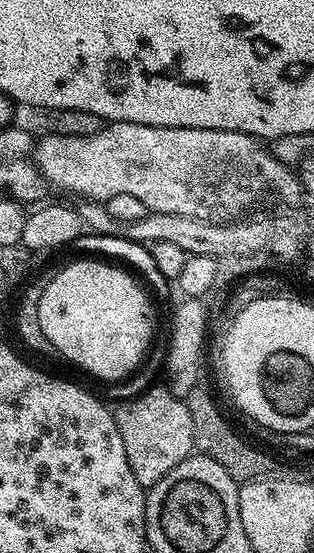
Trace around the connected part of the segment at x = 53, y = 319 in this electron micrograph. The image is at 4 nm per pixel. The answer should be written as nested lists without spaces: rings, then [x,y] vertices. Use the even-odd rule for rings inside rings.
[[[81,259],[49,275],[49,284],[39,301],[39,325],[60,358],[82,367],[97,379],[121,379],[140,365],[153,339],[153,307],[144,289],[123,268],[97,259]]]

